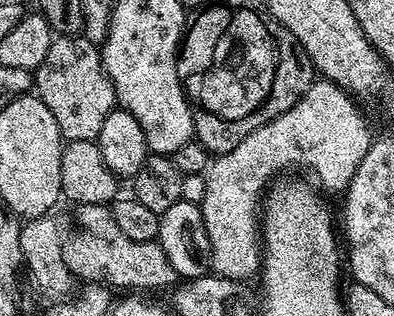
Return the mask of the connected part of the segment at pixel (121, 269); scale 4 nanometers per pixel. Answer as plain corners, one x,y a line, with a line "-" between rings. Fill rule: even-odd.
82,204
75,209
76,212
76,233
69,235
64,241
64,249
62,250
62,258
66,258
66,266
72,271
73,277
80,276
84,282
91,282
96,286
107,286
109,289
128,288
124,290
135,290
140,294
156,294
159,288
171,289
177,283
178,277
174,266
170,266
170,262
166,259
166,254
162,250
162,246
156,240
150,242
134,242
134,238
130,238
126,234
122,234
122,230
114,223
112,210
106,204

